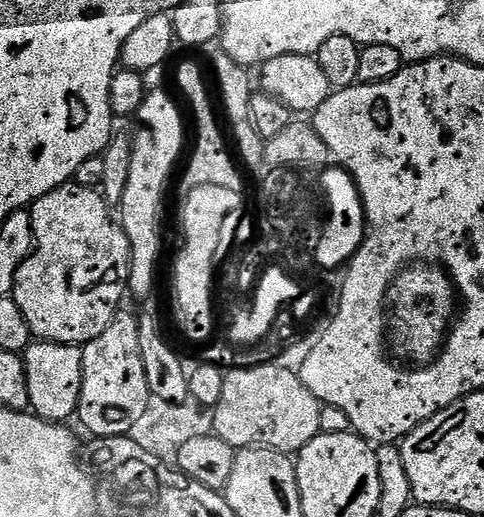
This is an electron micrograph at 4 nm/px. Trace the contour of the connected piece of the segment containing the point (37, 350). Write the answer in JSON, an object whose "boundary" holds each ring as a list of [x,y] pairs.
{"boundary":[[[31,341],[24,351],[28,372],[30,410],[46,422],[65,423],[78,413],[82,387],[82,346],[69,346],[63,342]]]}

